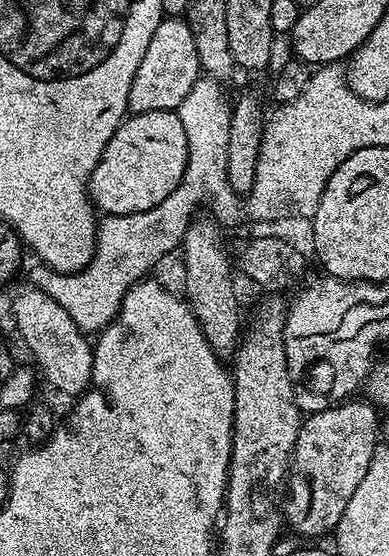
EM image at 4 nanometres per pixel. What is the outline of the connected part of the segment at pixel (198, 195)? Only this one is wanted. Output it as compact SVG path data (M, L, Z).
M201 77L196 80L194 89L186 93L182 105L178 108L178 114L182 121L182 129L186 129L186 145L188 146L188 164L186 173L180 184L162 201L162 205L154 205L154 209L142 213L130 213L129 215L104 215L99 220L96 228L96 252L90 261L80 271L73 275L61 275L59 271L49 271L47 267L37 266L31 282L54 299L78 325L78 329L85 333L99 333L115 319L120 311L120 303L126 297L126 293L141 279L149 274L148 271L163 255L168 255L172 250L181 246L188 226L201 214L200 203L205 203L212 212L213 220L221 224L232 223L236 219L236 202L238 196L228 186L228 174L226 173L226 145L228 144L228 117L230 114L229 100L224 100L220 92L221 84L211 77Z

